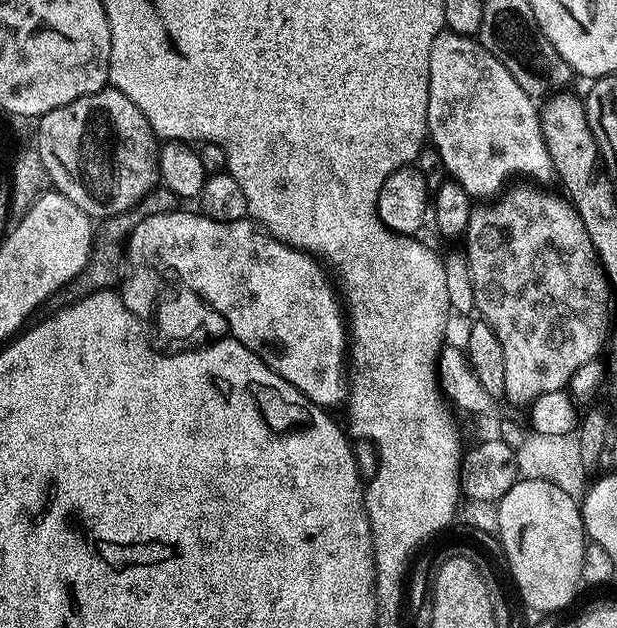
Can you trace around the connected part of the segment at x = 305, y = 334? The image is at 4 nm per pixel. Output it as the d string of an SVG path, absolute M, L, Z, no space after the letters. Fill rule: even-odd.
M198 211L182 212L144 217L130 235L129 248L149 251L152 259L160 259L164 264L178 269L182 281L206 293L209 301L221 310L229 336L244 343L248 351L252 351L268 368L276 371L276 375L292 383L292 387L296 387L296 391L304 394L314 405L320 405L327 411L333 410L333 405L341 406L348 397L348 377L344 372L344 358L348 353L348 325L335 290L333 293L326 286L323 266L311 254L280 243L249 219L217 221L203 217Z

